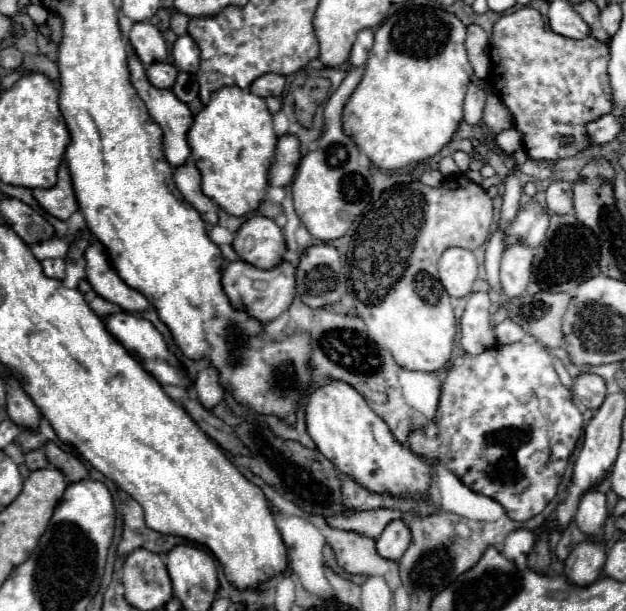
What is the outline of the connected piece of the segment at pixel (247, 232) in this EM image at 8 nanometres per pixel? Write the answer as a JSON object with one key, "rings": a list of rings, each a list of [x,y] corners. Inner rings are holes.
{"rings":[[[261,215],[247,219],[235,233],[231,245],[239,259],[259,269],[273,269],[279,261],[283,261],[285,253],[281,229],[273,219]]]}

